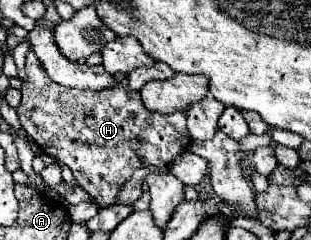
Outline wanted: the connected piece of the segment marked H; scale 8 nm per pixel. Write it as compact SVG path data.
M30 51L26 57L26 83L22 85L22 103L16 109L18 119L24 127L24 131L34 139L34 143L56 161L64 161L76 183L94 199L94 205L98 209L114 205L118 201L118 193L124 187L124 183L132 177L132 173L140 167L168 167L174 157L178 157L186 147L190 145L190 133L186 129L186 113L156 113L148 111L142 101L140 93L134 89L114 86L103 91L94 92L68 88L54 81L50 81L46 71L42 69L38 57Z

